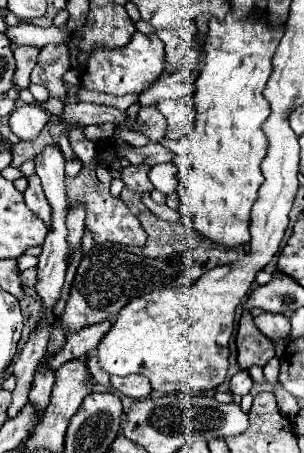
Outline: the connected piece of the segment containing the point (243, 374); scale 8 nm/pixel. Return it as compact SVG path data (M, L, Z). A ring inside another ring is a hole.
M238 371L232 379L230 379L230 393L234 395L246 395L252 389L252 379L248 375L248 371Z

